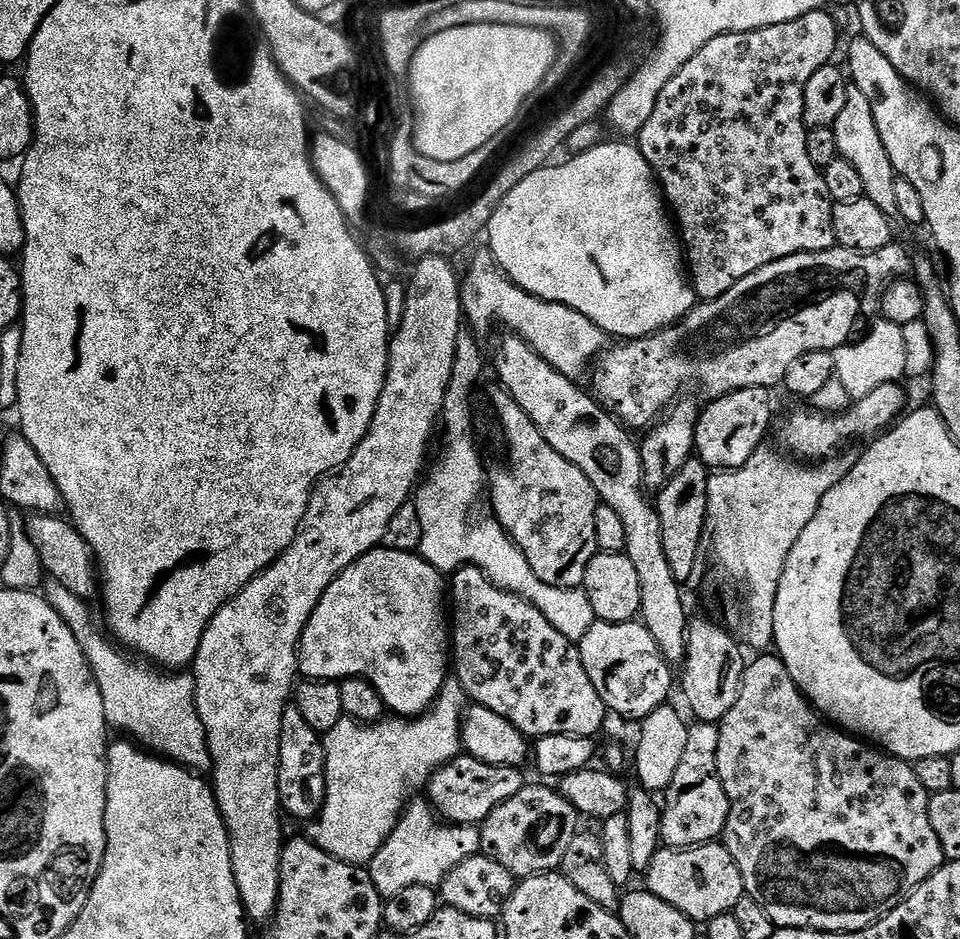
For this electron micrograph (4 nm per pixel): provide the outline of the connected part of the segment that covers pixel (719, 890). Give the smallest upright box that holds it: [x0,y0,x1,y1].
[646,842,746,922]

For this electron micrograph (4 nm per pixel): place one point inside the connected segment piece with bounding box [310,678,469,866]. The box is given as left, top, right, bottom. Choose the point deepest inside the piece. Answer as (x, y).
(371, 769)

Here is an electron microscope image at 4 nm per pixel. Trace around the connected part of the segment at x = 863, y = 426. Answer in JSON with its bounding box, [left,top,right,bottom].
[780,383,905,462]

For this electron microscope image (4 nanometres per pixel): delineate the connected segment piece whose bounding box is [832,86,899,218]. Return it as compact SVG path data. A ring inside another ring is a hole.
M854 86L849 87L846 107L842 110L842 114L838 114L832 129L834 138L838 138L839 159L850 162L850 166L858 170L858 175L862 177L866 199L874 202L874 206L878 206L878 210L882 210L890 218L899 217L896 189L898 177L890 162L890 154L886 154L886 146L882 146L882 134L878 134L870 98L866 98L866 94L862 94Z

